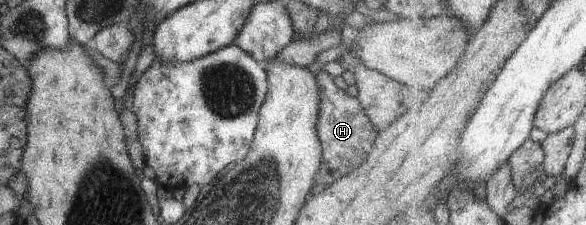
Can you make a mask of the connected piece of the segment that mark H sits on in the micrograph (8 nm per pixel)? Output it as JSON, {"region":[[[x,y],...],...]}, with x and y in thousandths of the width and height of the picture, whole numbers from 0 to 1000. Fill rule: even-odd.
{"region":[[[546,311],[538,329],[544,387],[546,458],[539,524],[539,591],[548,636],[548,720],[536,782],[536,840],[568,818],[587,773],[597,769],[625,707],[633,667],[643,582],[635,564],[626,511],[608,431],[575,391],[568,342]]]}

